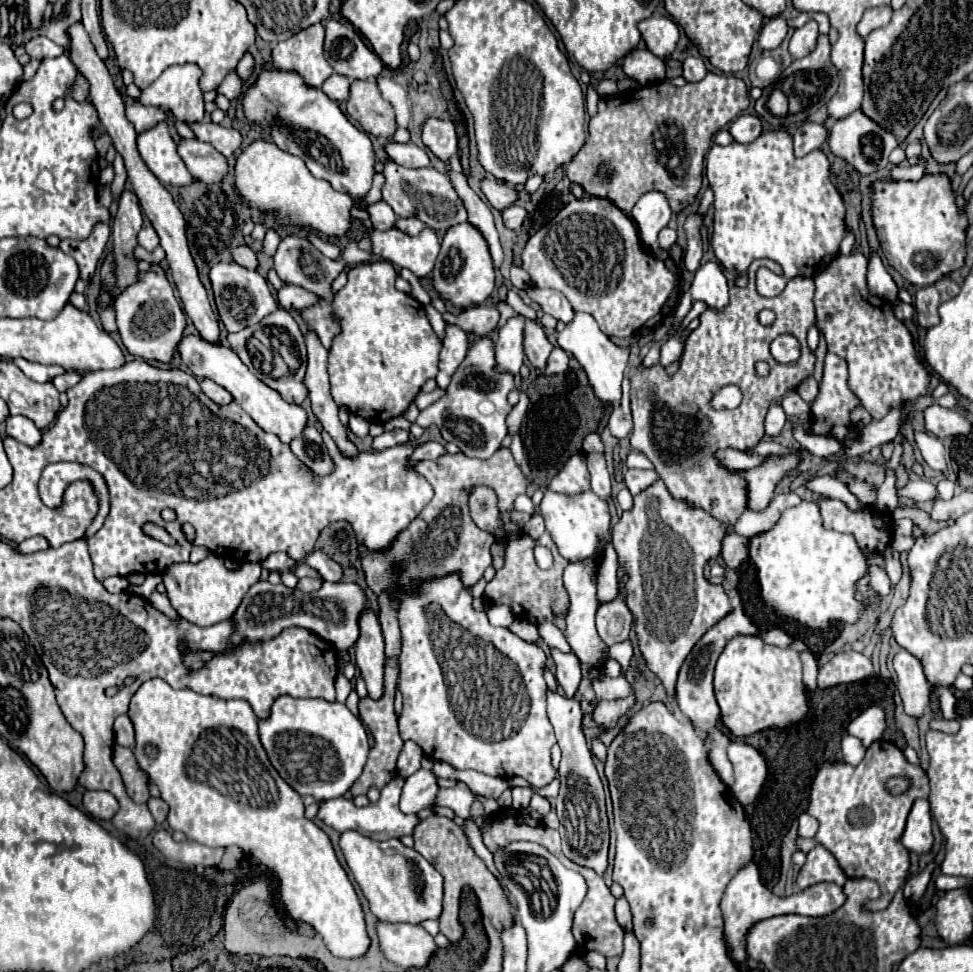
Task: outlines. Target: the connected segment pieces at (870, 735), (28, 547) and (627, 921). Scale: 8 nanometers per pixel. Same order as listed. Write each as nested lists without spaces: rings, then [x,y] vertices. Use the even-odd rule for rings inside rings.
[[[870,706],[860,712],[848,724],[848,734],[860,738],[864,746],[870,746],[872,742],[880,740],[884,734],[884,710],[880,706]]]
[[[34,536],[34,538],[28,538],[28,540],[20,542],[16,550],[18,550],[20,554],[32,554],[32,552],[36,552],[36,550],[46,550],[46,548],[48,548],[48,542],[46,542],[42,536]]]
[[[620,898],[620,900],[616,902],[616,920],[618,920],[618,924],[620,924],[624,930],[632,928],[632,914],[630,914],[628,902],[626,902],[624,898]]]

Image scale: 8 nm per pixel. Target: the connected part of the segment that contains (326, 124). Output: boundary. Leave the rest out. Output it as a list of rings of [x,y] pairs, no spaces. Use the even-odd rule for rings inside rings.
[[[264,70],[258,76],[256,84],[248,88],[242,104],[244,104],[246,118],[252,122],[264,124],[264,130],[268,128],[266,132],[270,132],[272,140],[282,150],[294,156],[300,156],[316,178],[328,180],[334,190],[344,192],[354,200],[352,218],[356,220],[370,218],[364,196],[368,194],[372,186],[372,178],[374,178],[374,164],[376,164],[374,146],[368,134],[358,130],[342,114],[342,110],[338,108],[334,100],[330,100],[320,88],[308,88],[298,74],[280,72],[280,70]],[[276,122],[282,122],[282,124],[276,124]],[[292,132],[294,132],[294,138],[292,138]],[[316,134],[320,136],[312,138]]]

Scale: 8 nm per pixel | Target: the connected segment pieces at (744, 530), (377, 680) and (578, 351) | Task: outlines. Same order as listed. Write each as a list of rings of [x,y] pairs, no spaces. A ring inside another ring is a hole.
[[[788,492],[788,494],[778,494],[770,500],[768,508],[762,510],[762,512],[752,512],[752,510],[746,510],[740,520],[736,522],[734,530],[739,535],[751,538],[762,532],[768,532],[776,526],[776,520],[780,520],[782,512],[786,508],[794,508],[794,506],[800,504],[801,499],[798,495]]]
[[[372,608],[360,616],[360,640],[354,644],[354,658],[360,674],[366,680],[368,694],[372,698],[380,698],[384,682],[384,638]]]
[[[578,312],[574,316],[574,320],[558,334],[558,346],[562,350],[570,352],[582,364],[598,400],[608,404],[610,408],[618,408],[620,398],[622,398],[620,384],[622,384],[624,368],[626,368],[626,362],[628,362],[628,350],[616,346],[606,334],[602,334],[596,320],[590,314],[584,314],[584,312]]]

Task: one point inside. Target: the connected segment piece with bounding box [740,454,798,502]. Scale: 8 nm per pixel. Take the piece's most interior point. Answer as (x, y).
(761, 481)

